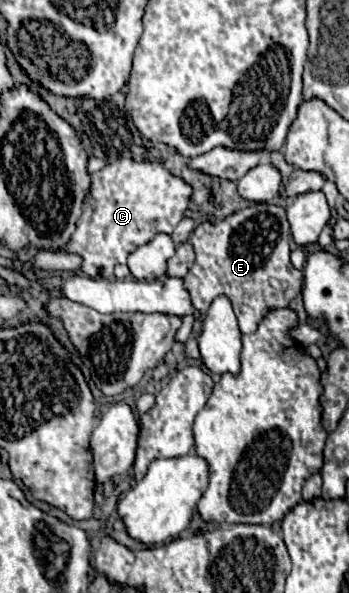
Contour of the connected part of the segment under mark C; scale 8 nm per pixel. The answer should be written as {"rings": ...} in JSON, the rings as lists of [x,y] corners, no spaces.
{"rings":[[[118,159],[98,173],[92,173],[92,191],[84,203],[84,213],[66,247],[82,255],[82,273],[98,279],[114,279],[114,265],[126,263],[126,257],[158,233],[172,233],[184,217],[192,187],[172,175],[160,161]]]}

